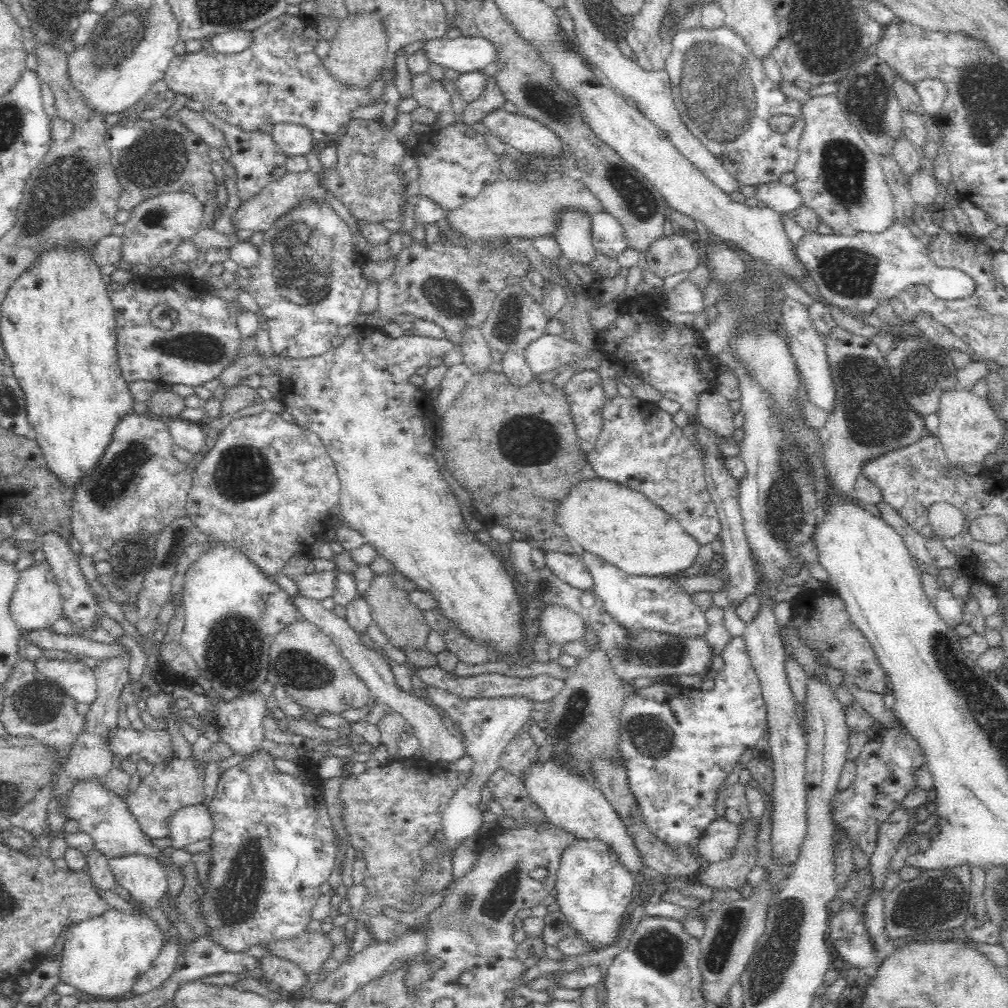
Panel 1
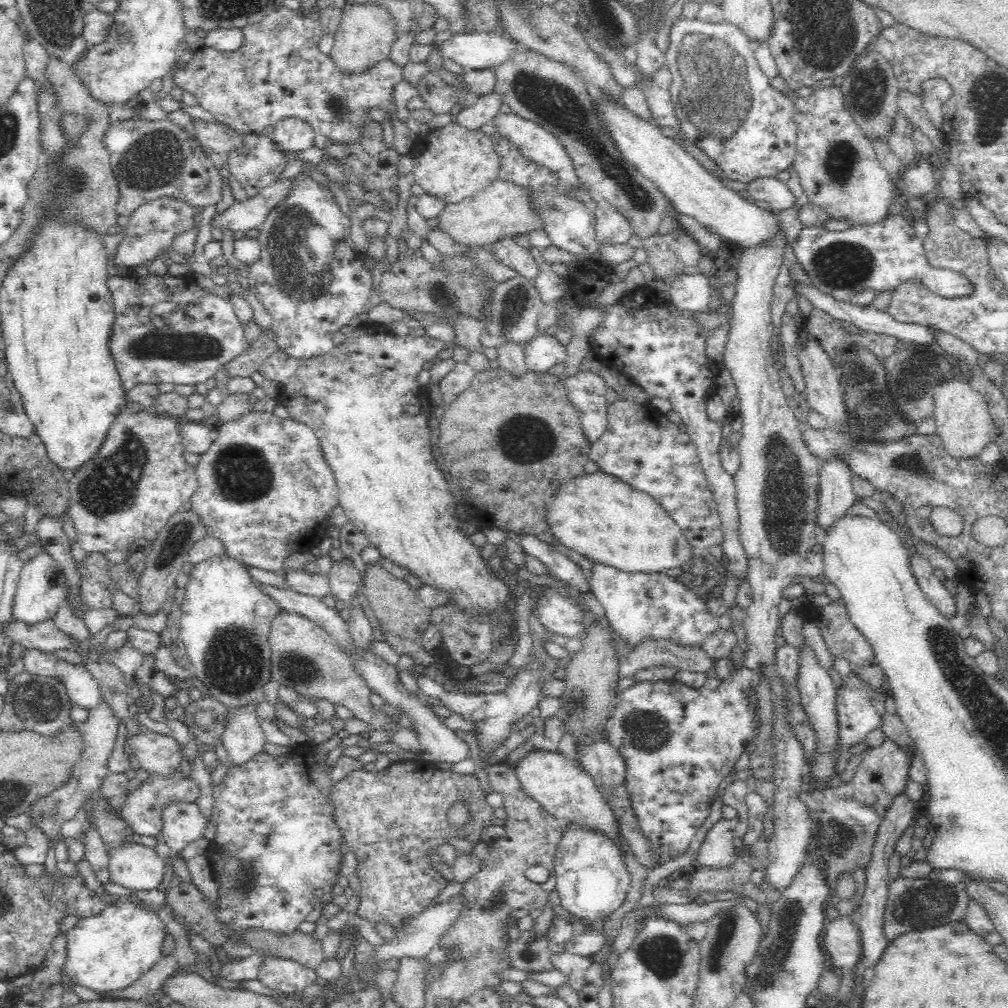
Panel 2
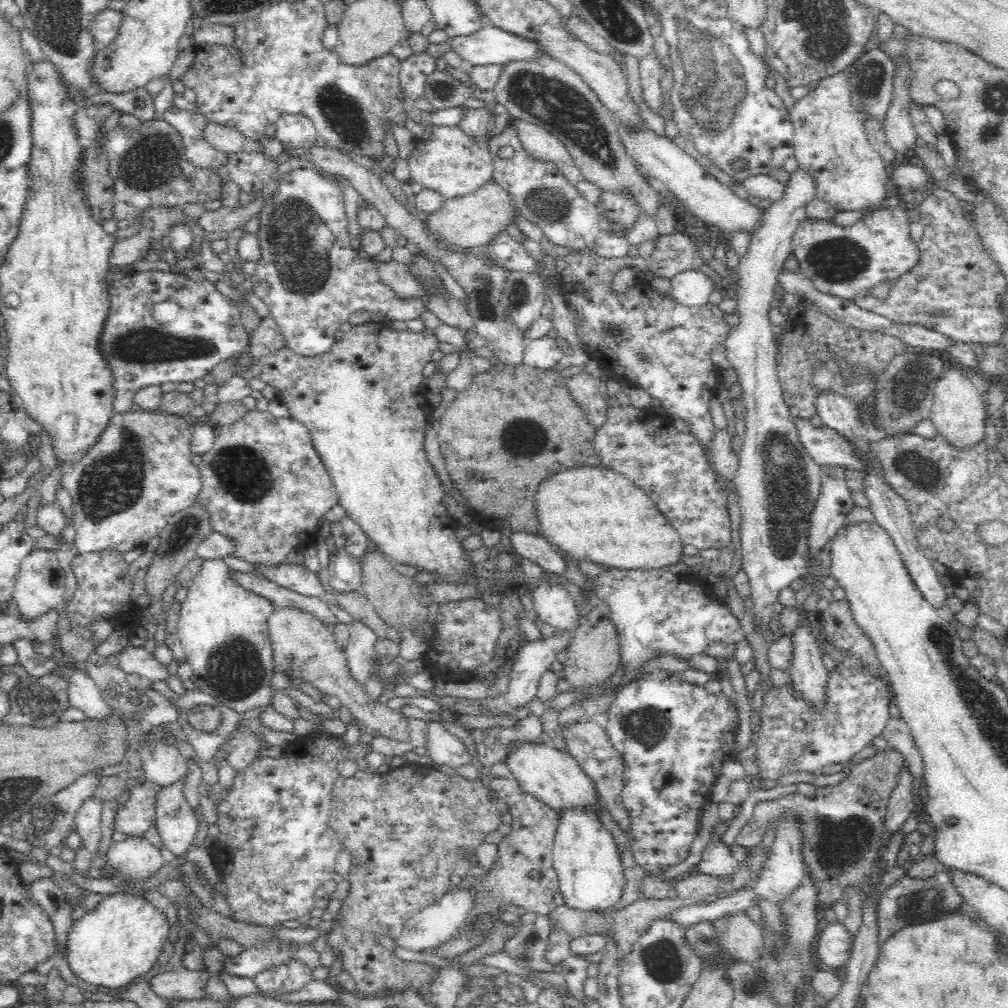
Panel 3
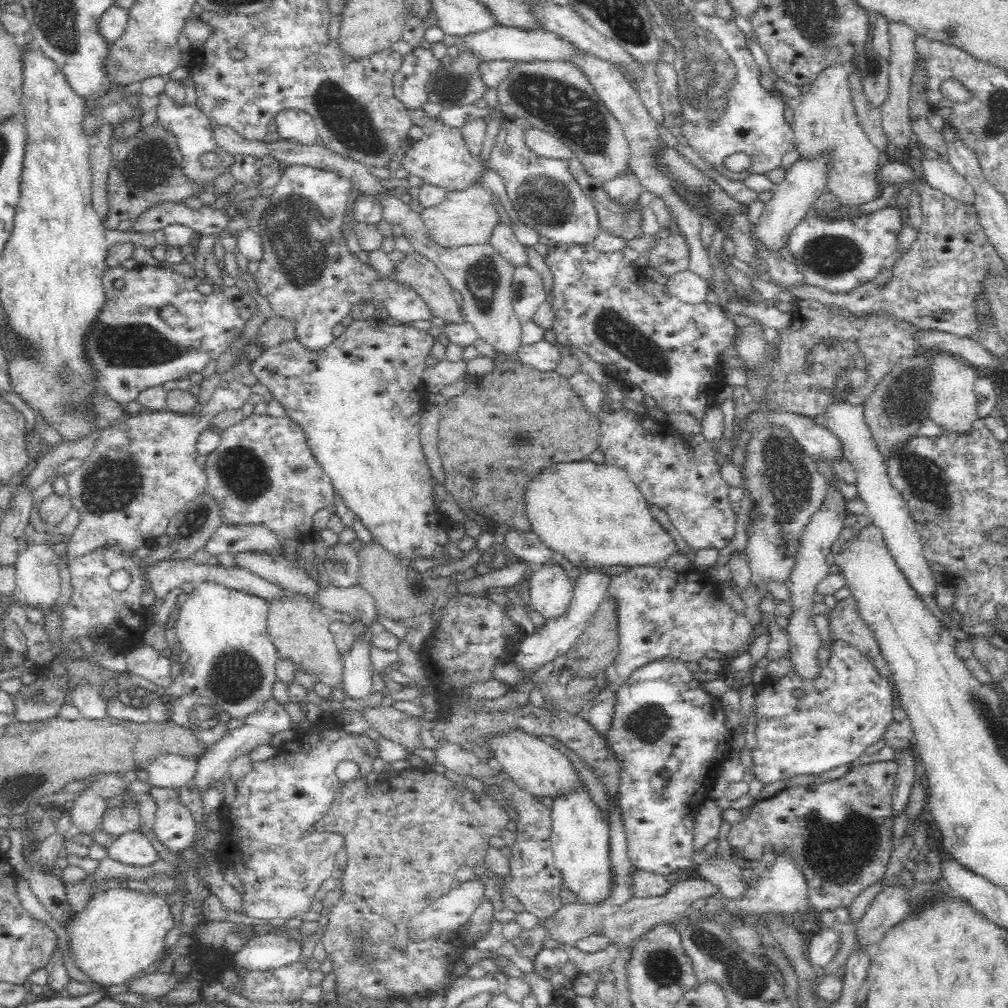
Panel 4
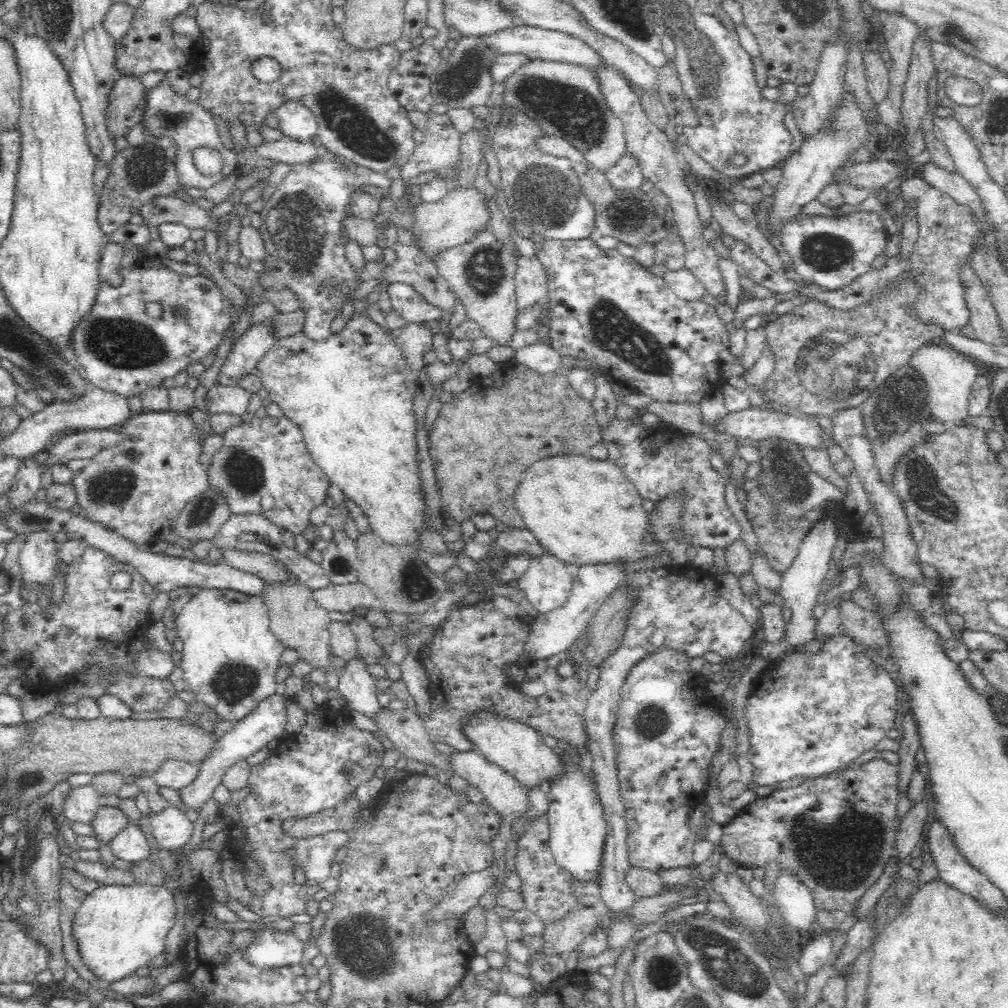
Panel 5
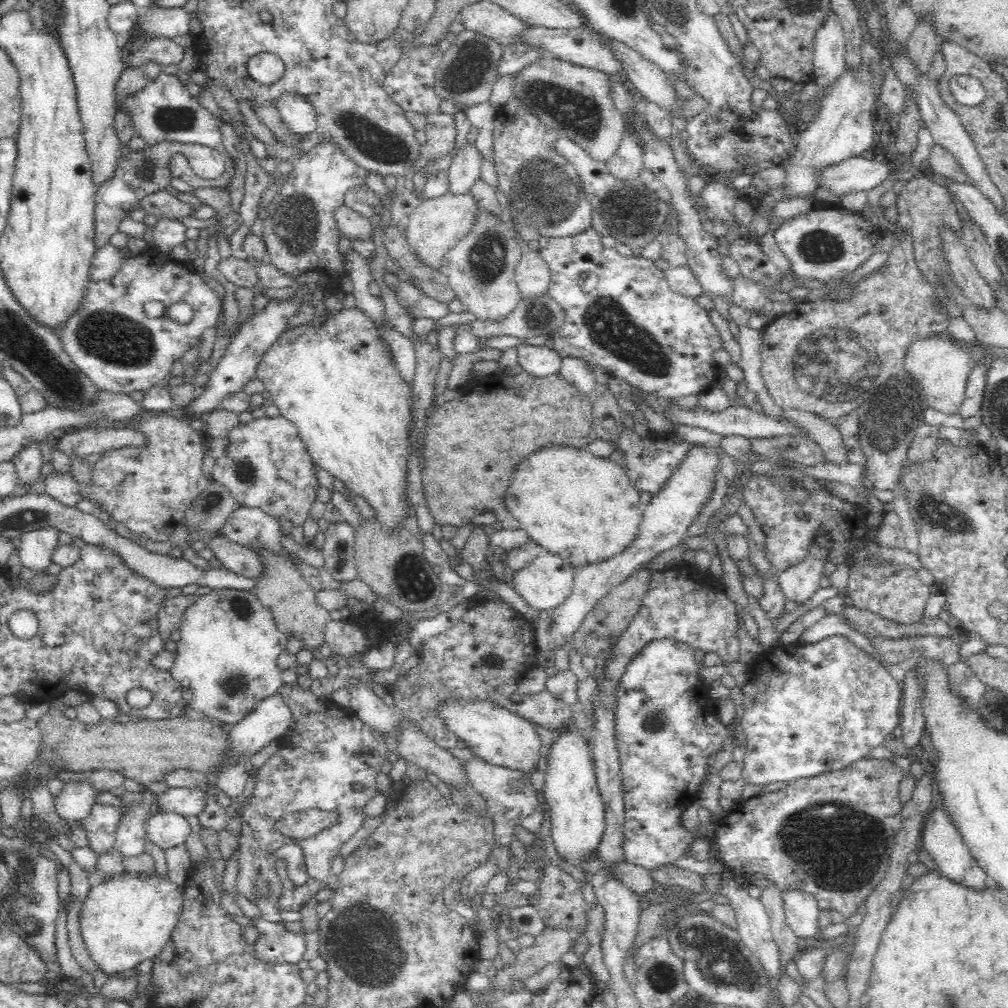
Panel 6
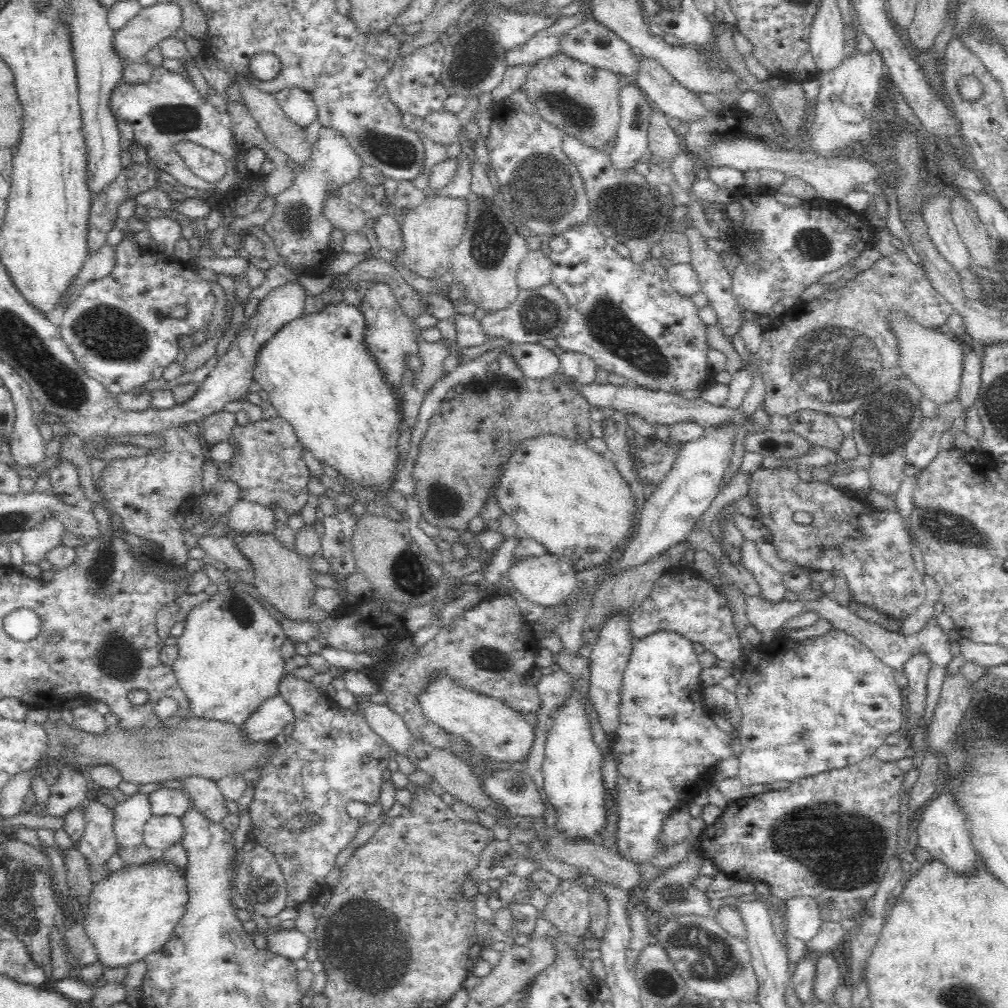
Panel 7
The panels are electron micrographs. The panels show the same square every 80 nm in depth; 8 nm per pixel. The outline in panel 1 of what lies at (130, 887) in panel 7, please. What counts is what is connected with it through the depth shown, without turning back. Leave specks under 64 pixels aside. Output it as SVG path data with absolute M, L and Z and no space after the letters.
M112 908L102 916L70 927L64 938L59 958L60 982L105 1000L127 997L137 978L152 966L164 944L160 926L147 915L128 914Z

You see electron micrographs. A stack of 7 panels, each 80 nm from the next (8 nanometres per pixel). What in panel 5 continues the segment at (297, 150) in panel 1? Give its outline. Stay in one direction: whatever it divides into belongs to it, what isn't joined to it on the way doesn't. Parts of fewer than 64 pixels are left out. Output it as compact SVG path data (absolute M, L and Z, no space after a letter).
M286 102L274 112L278 131L302 144L317 142L317 118L311 110L298 102Z

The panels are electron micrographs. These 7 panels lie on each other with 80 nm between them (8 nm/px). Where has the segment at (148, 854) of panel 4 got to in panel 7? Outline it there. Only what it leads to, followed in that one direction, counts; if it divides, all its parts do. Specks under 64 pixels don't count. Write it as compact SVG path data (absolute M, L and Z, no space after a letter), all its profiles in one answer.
M134 793L114 807L114 832L119 848L136 850L144 846L145 822L152 816L150 795Z

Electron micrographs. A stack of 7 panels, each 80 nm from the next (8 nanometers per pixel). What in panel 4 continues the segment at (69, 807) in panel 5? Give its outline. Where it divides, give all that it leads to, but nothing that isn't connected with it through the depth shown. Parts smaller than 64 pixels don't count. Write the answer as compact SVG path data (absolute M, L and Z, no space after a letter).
M90 788L76 796L74 808L70 812L70 819L74 824L73 831L88 838L93 838L94 834L102 831L102 816L107 808L104 799Z

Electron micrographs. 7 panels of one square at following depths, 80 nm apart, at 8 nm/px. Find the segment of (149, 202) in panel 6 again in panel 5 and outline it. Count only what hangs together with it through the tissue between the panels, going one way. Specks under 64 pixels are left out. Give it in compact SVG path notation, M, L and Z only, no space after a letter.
M162 196L152 200L148 205L140 208L142 226L156 230L162 224L182 224L192 228L200 228L204 232L216 232L220 228L219 211L212 216L208 210L188 204L174 198L174 196Z

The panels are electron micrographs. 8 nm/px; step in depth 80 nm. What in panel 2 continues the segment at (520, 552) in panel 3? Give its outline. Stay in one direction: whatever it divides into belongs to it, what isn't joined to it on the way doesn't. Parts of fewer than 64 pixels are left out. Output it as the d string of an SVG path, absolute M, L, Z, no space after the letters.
M529 533L519 534L519 541L526 549L526 553L538 558L546 566L549 574L574 586L580 592L587 593L591 590L589 572L582 570L571 557L556 551L551 543L546 543Z

